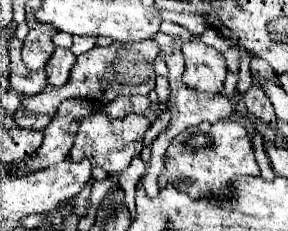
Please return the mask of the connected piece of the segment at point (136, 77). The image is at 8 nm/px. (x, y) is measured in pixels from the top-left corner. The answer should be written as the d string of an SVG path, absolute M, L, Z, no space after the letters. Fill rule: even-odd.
M154 40L146 42L128 42L128 44L110 44L106 48L92 48L90 52L78 56L76 64L70 70L70 78L62 88L50 88L42 90L36 96L24 96L22 104L36 112L36 114L48 114L54 116L60 102L68 98L88 98L96 100L102 104L112 102L116 96L138 96L138 94L148 94L154 90L154 58L160 54L160 48Z

